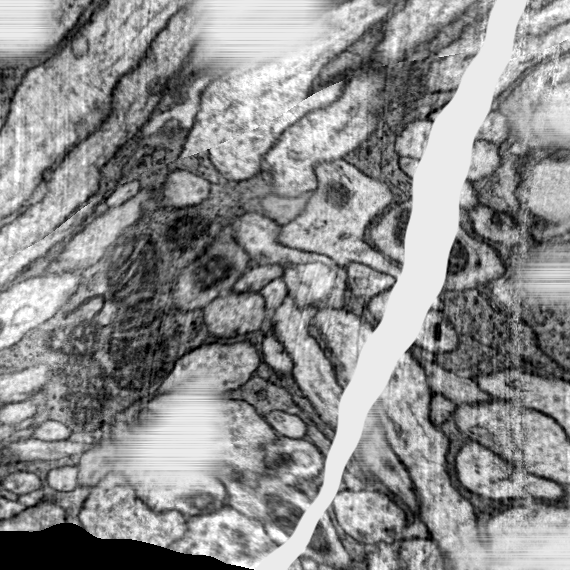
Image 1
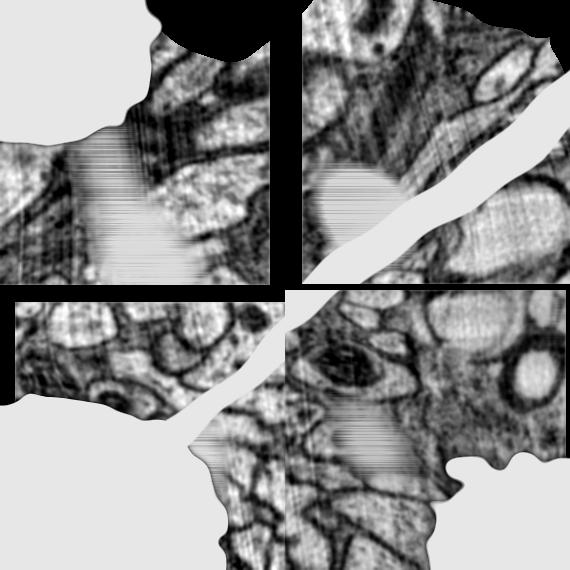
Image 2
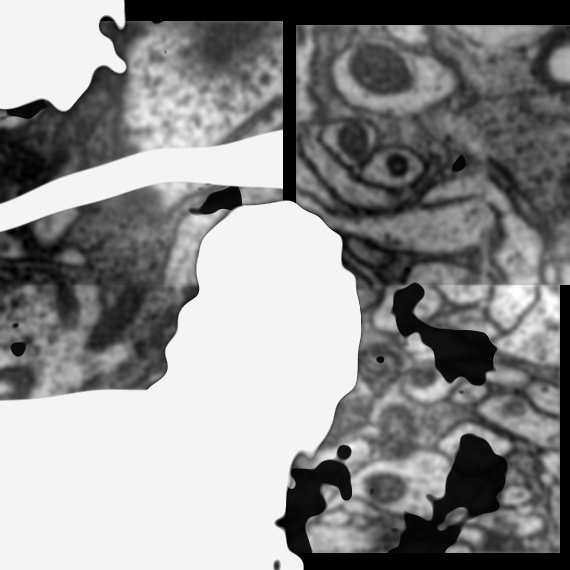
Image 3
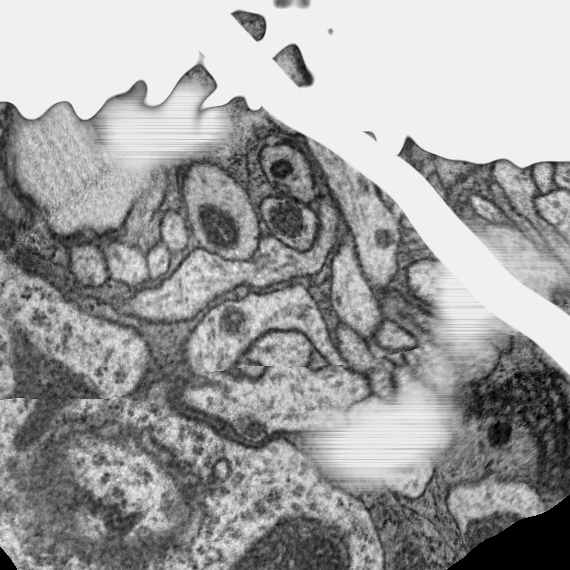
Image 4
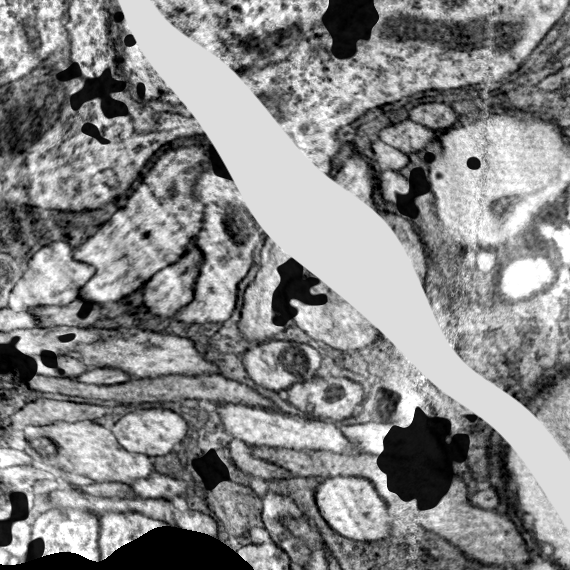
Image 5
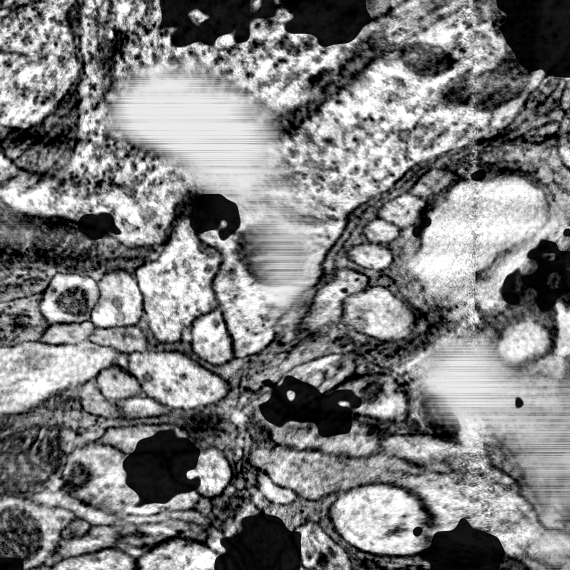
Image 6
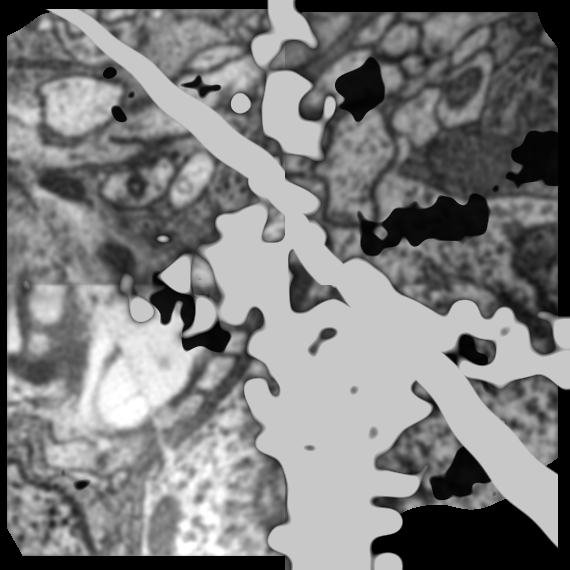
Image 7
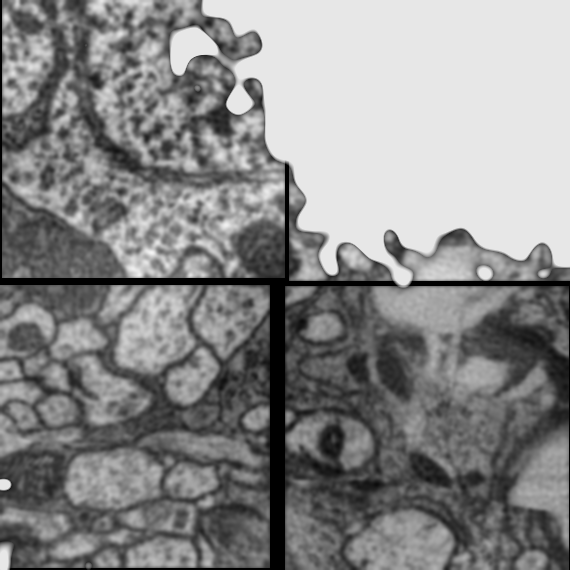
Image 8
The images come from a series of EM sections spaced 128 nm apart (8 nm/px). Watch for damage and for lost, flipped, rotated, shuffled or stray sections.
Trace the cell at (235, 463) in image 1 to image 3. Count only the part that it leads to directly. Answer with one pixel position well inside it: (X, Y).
(422, 485)

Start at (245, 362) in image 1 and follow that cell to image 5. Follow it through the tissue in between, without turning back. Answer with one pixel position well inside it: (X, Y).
(150, 433)

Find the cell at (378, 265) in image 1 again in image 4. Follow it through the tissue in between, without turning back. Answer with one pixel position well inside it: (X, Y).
(214, 345)

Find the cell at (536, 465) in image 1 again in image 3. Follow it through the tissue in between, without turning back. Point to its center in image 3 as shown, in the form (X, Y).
(458, 227)

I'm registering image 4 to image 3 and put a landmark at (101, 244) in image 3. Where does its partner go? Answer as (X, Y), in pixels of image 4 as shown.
(330, 489)

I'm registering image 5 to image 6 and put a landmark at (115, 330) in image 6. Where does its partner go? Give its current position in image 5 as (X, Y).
(35, 318)

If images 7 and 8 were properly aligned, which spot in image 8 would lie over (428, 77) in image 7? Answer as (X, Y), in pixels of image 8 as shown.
(65, 364)

